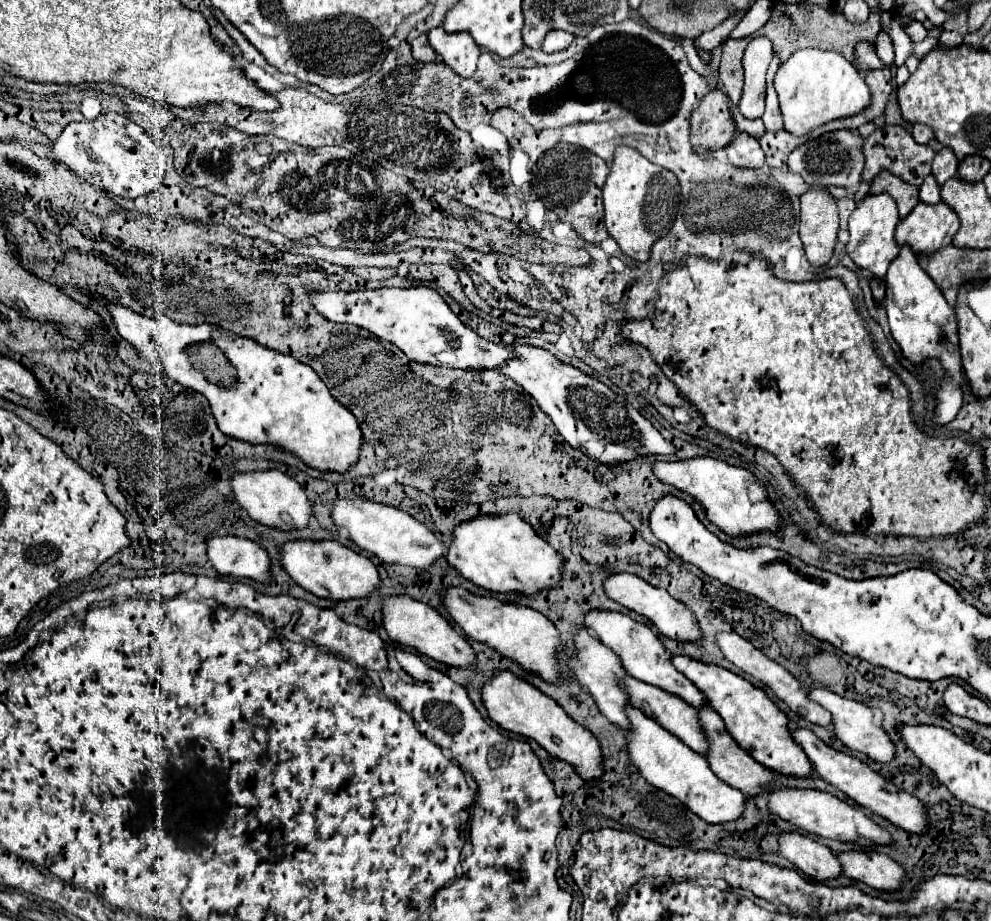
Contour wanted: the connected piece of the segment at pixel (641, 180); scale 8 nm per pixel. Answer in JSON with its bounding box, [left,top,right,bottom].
[604,146,680,260]

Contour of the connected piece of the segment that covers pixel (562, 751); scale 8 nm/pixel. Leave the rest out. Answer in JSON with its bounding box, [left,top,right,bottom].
[480,670,604,782]

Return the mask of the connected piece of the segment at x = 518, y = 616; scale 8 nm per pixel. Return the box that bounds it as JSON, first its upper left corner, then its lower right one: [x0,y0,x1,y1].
[440,586,562,682]

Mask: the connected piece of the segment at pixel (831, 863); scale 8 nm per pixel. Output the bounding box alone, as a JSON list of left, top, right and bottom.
[778,832,842,880]

